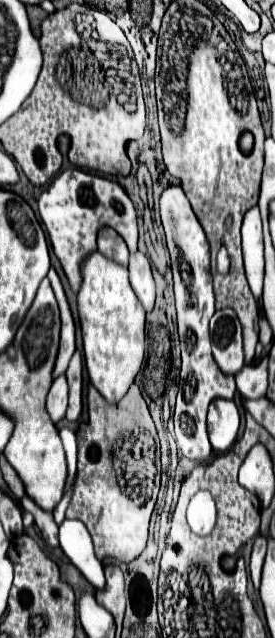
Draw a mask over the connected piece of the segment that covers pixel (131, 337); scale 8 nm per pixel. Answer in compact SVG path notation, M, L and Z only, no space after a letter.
M91 253L83 261L81 271L83 285L77 305L89 381L109 403L117 403L125 397L145 363L145 309L129 285L127 267L101 257L101 253Z

